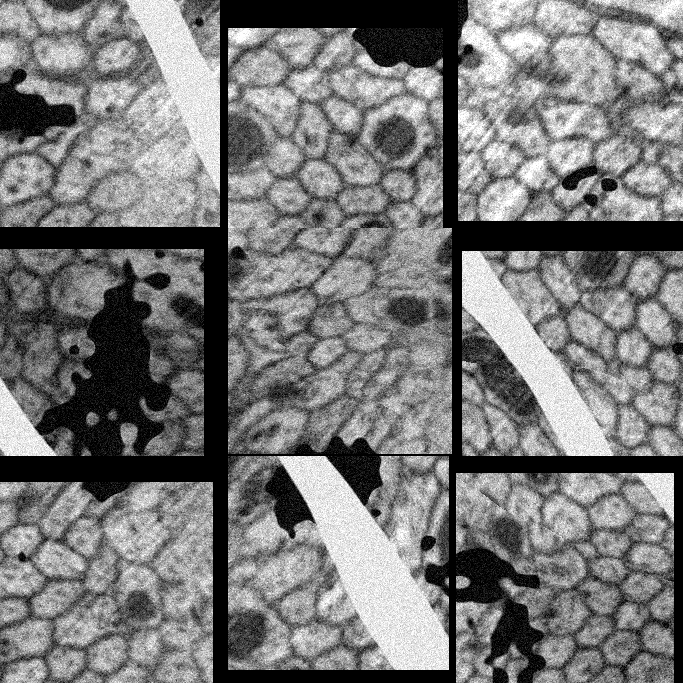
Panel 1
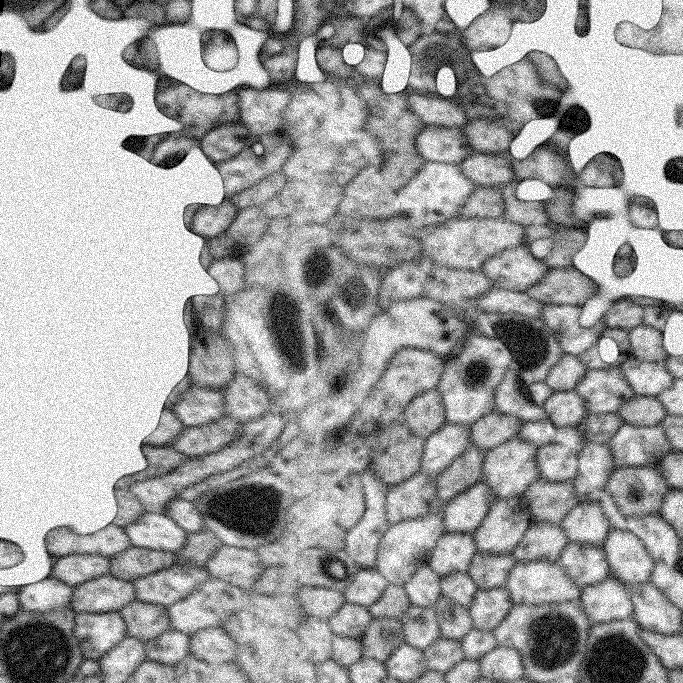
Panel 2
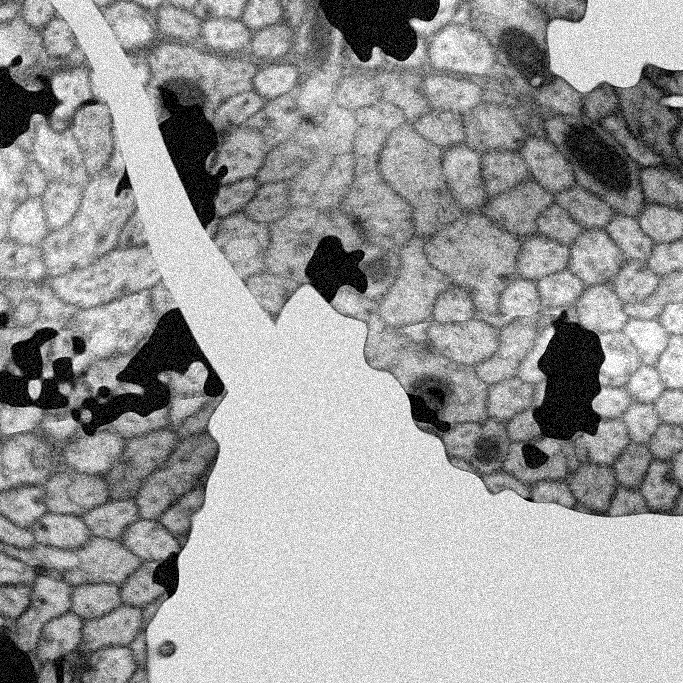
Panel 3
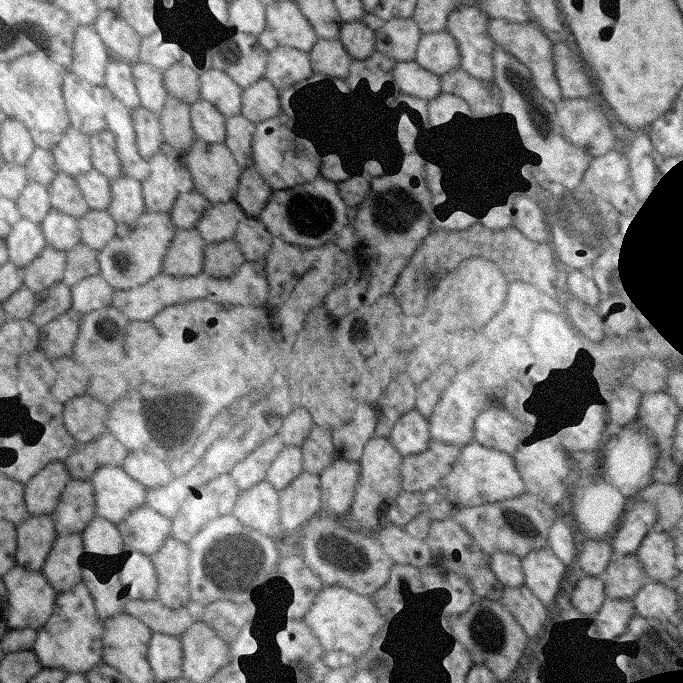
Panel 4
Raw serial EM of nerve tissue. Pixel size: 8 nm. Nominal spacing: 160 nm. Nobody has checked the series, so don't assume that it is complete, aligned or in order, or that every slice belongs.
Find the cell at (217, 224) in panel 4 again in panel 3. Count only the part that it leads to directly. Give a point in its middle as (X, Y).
(508, 398)

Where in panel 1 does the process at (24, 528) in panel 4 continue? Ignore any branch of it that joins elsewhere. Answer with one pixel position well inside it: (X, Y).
(32, 637)

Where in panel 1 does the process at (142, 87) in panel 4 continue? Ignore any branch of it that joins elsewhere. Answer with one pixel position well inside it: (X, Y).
(524, 255)

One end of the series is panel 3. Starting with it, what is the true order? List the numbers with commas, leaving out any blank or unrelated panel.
3, 1, 2, 4

